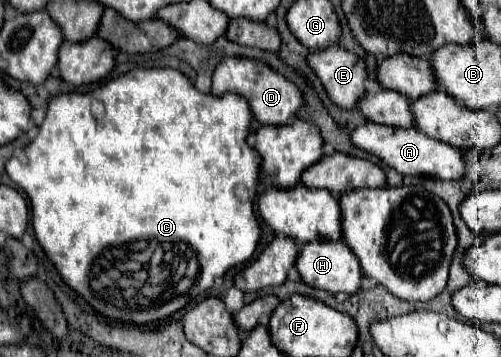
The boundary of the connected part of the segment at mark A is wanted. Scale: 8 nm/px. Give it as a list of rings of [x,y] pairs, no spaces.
[[[365,123],[351,131],[351,143],[381,159],[385,165],[393,167],[401,175],[423,175],[443,181],[457,181],[465,175],[465,159],[463,153],[455,147],[447,147],[447,143],[435,143],[435,139],[427,139],[421,131],[411,129],[395,129],[395,127],[379,127],[375,123]]]

